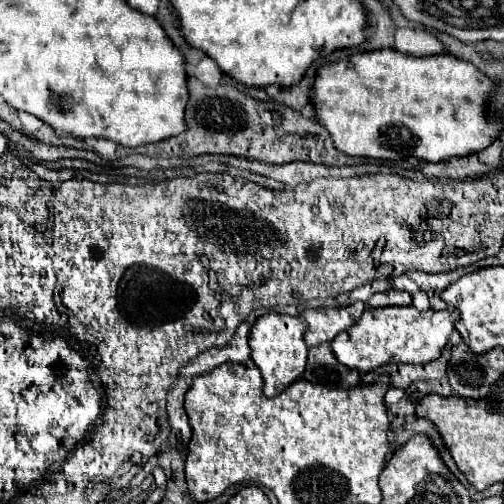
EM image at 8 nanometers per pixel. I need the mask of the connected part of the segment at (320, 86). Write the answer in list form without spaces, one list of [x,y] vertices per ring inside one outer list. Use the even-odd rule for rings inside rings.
[[[382,48],[382,50],[372,50],[372,52],[360,52],[360,54],[352,54],[348,60],[338,60],[338,62],[330,62],[318,68],[312,90],[310,90],[310,106],[316,112],[316,118],[320,122],[322,128],[326,128],[326,132],[330,134],[334,148],[348,154],[348,156],[360,156],[360,158],[382,158],[382,160],[406,160],[410,156],[418,158],[418,160],[428,160],[428,162],[440,162],[440,160],[448,160],[452,156],[466,156],[470,152],[478,152],[482,148],[486,148],[502,130],[502,120],[490,118],[486,114],[486,100],[490,96],[490,92],[494,90],[494,82],[488,80],[474,64],[458,60],[450,54],[434,54],[434,56],[424,56],[424,58],[410,58],[394,48]]]

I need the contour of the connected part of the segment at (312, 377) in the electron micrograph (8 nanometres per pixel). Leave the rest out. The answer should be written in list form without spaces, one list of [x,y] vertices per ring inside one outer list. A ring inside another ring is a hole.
[[[328,344],[310,348],[304,378],[330,388],[354,388],[360,384],[360,372],[342,366]]]

